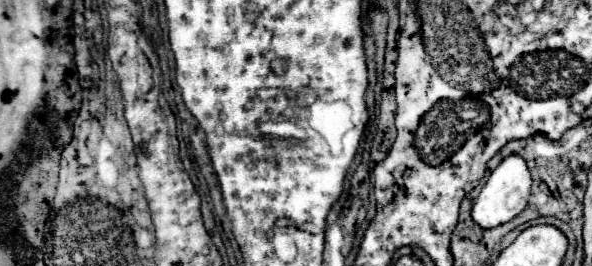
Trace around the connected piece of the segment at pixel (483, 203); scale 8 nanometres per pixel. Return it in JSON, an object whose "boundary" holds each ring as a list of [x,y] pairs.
{"boundary":[[[513,153],[499,163],[499,167],[491,173],[489,181],[481,189],[479,197],[475,199],[473,213],[471,213],[473,221],[479,223],[479,227],[487,227],[487,229],[507,223],[525,209],[529,193],[531,193],[531,171],[527,167],[527,161],[521,155]]]}

